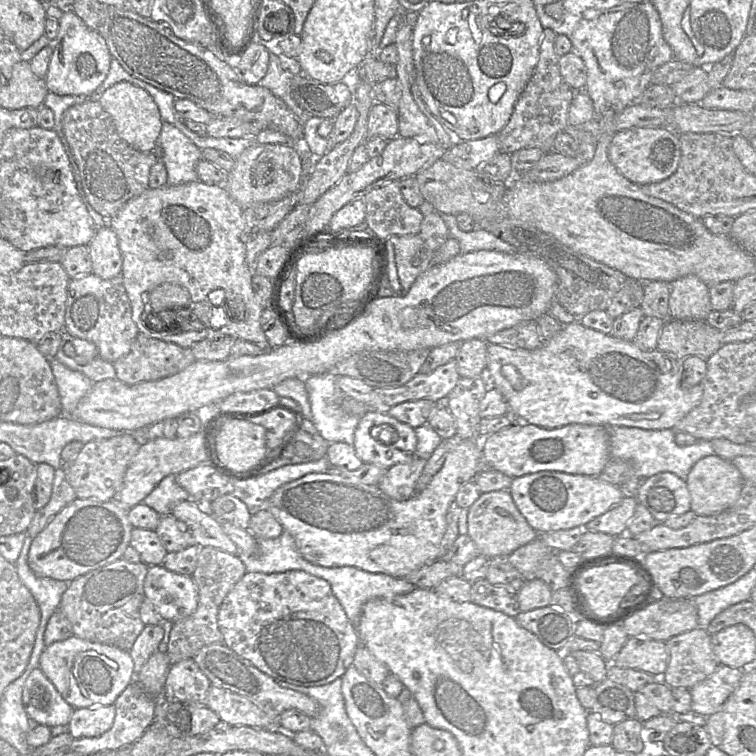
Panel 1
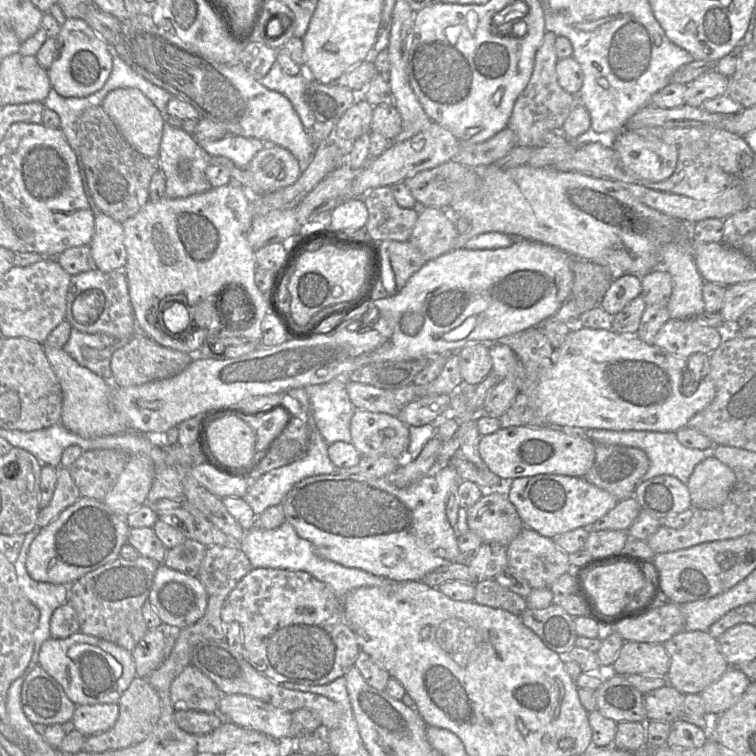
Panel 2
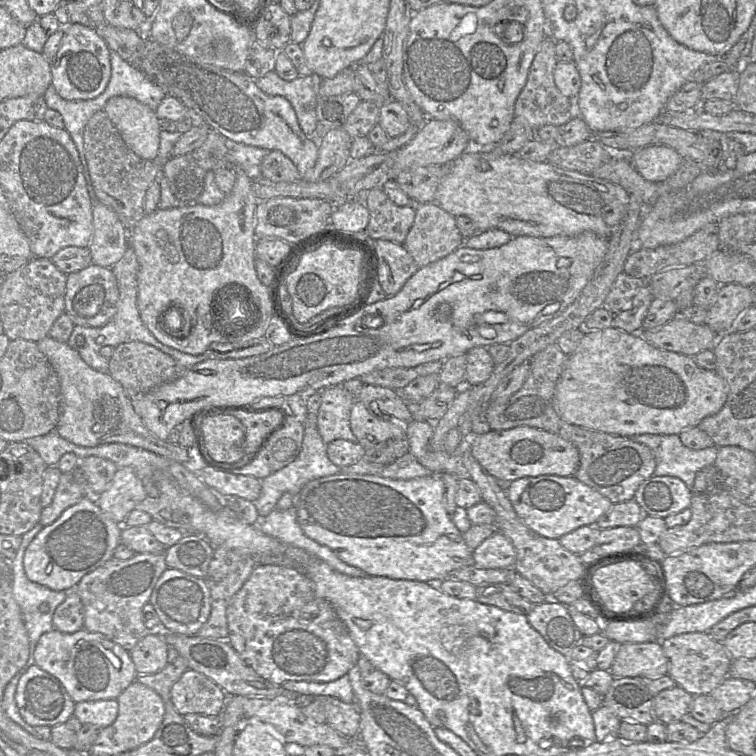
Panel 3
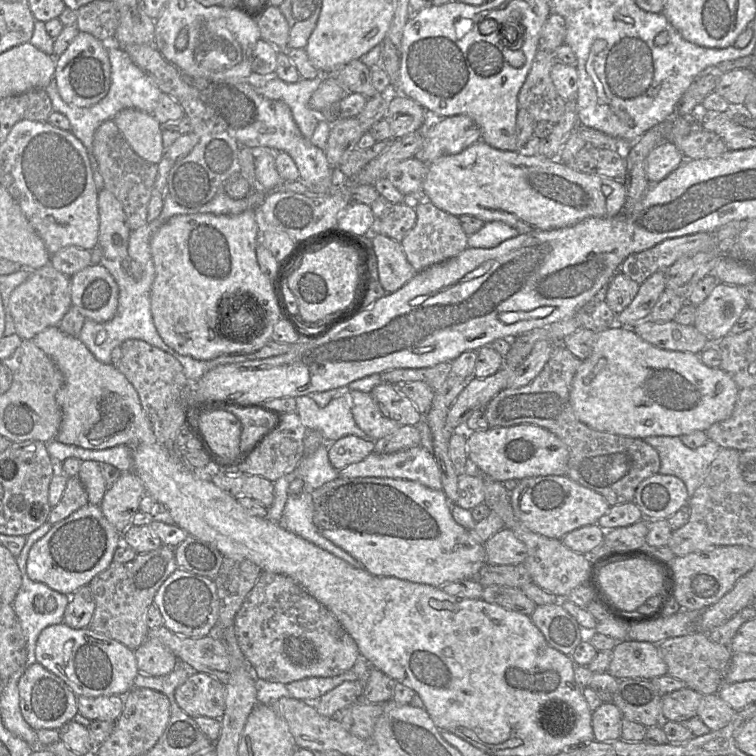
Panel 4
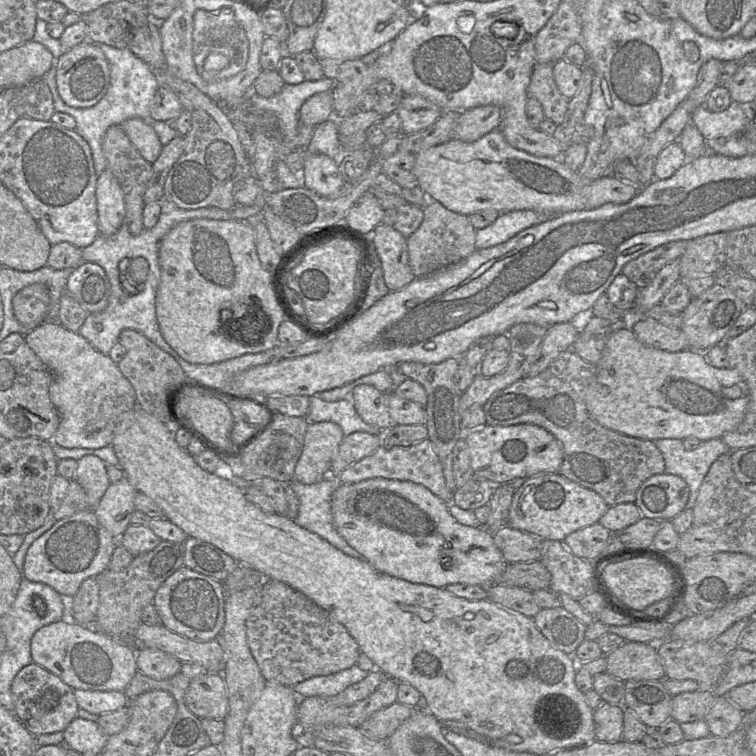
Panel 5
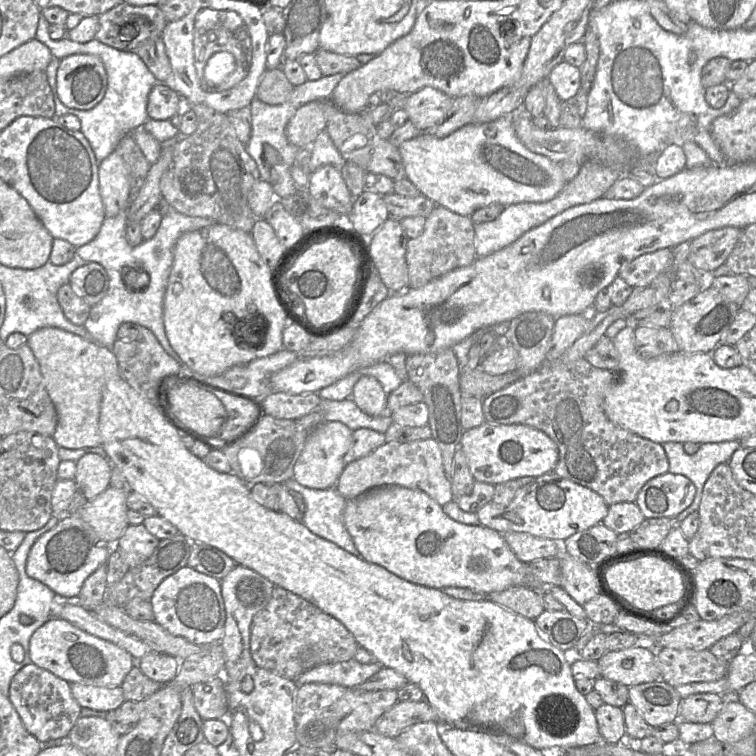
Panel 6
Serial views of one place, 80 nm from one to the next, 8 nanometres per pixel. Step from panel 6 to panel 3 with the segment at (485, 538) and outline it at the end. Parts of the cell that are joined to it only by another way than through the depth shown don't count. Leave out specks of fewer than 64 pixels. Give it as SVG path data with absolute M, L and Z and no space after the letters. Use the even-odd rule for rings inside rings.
M338 473L336 475L318 478L308 482L294 498L294 507L300 527L306 536L327 546L343 562L363 570L369 576L406 579L427 583L439 583L446 579L450 572L474 565L473 550L469 549L463 539L463 533L458 530L443 505L445 485L440 475L413 478L409 480L391 479L376 475Z

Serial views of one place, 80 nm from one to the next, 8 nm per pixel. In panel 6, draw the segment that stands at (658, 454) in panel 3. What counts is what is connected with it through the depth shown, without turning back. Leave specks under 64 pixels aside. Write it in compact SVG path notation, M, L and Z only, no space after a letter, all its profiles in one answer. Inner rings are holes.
M736 440L703 443L699 444L698 451L693 455L687 454L680 442L666 442L662 446L669 462L668 472L686 476L696 487L691 505L676 517L678 524L690 513L699 509L703 487L714 468L721 463L727 463L742 445Z

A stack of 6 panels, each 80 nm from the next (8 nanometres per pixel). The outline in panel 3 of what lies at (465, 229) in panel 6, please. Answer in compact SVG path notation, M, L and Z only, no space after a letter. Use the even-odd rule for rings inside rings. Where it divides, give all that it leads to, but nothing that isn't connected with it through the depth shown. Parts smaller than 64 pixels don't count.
M432 202L421 204L416 210L413 225L402 245L422 268L446 257L464 242L456 218Z

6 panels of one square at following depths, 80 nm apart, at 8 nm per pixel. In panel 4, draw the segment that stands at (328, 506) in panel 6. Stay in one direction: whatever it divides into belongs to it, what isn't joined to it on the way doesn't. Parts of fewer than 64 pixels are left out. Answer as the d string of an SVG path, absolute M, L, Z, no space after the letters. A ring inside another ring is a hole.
M303 491L298 495L289 495L278 523L284 529L330 552L351 566L363 568L356 558L319 533L313 522L313 515L312 492Z

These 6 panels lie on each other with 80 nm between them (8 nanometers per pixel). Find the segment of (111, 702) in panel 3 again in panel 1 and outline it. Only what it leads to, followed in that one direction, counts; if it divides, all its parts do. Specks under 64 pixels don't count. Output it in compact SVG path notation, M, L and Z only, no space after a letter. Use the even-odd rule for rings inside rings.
M114 705L74 709L68 722L69 733L74 739L98 737L112 727L114 718Z

